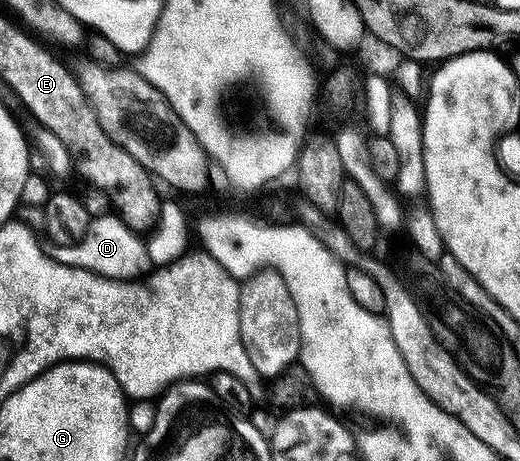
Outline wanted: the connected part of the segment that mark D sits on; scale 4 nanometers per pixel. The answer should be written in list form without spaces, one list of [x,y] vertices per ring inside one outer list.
[[[108,213],[92,218],[84,228],[83,236],[72,243],[53,243],[47,252],[59,264],[85,268],[109,279],[135,281],[142,278],[152,266],[147,243],[132,231],[120,217]]]

